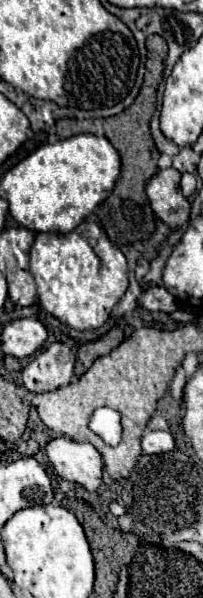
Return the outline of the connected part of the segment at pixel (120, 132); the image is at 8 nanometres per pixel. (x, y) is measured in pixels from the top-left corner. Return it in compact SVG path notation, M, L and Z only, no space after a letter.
M149 35L147 37L145 83L141 87L141 95L137 95L133 105L127 107L121 115L115 115L115 117L109 117L109 119L73 121L73 133L95 133L95 135L105 133L105 137L113 143L113 147L117 147L117 151L121 155L121 175L119 175L119 179L115 183L115 189L111 191L109 199L105 199L99 205L99 211L97 211L97 217L101 219L101 227L109 235L111 243L115 243L123 251L123 255L129 261L129 271L131 271L129 289L123 295L123 299L115 305L113 319L121 319L125 313L131 313L139 307L139 297L143 293L143 287L135 279L133 267L135 267L135 263L141 255L153 251L169 235L167 227L163 223L157 223L157 217L153 215L153 211L149 207L149 201L145 199L145 183L157 173L157 159L159 159L159 151L153 145L153 139L151 139L151 133L149 133L149 121L151 121L151 115L155 111L155 95L157 95L159 81L163 77L165 57L167 57L165 39L161 35Z

